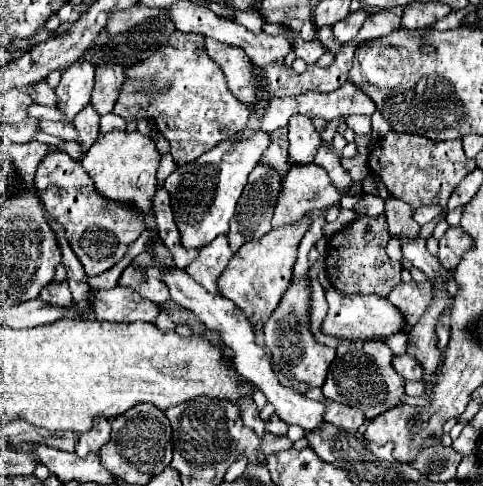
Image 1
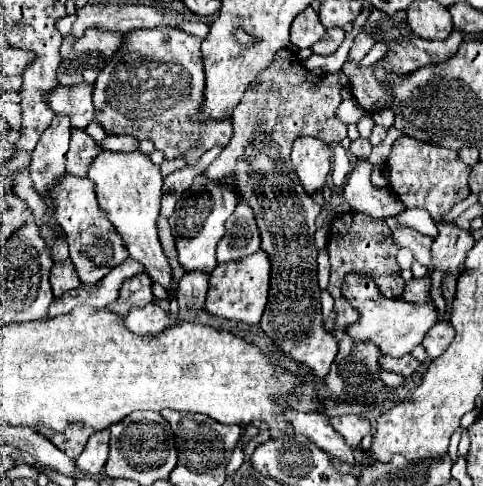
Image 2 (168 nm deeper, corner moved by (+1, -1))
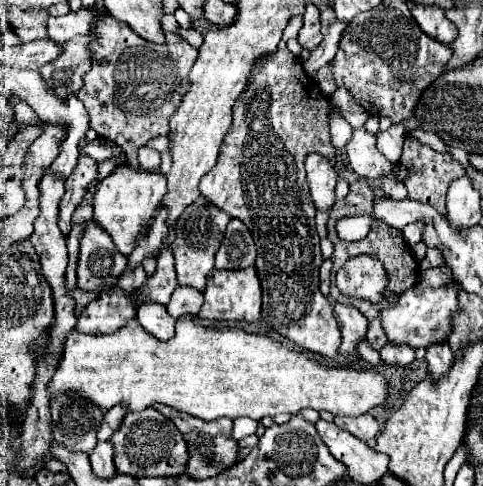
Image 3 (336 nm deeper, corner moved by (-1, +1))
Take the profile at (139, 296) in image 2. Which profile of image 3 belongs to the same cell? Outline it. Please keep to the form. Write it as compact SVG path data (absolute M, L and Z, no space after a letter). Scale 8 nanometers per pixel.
M114 287L82 309L78 315L76 331L82 331L86 335L106 335L110 331L118 331L134 317L134 295L124 297L122 289Z

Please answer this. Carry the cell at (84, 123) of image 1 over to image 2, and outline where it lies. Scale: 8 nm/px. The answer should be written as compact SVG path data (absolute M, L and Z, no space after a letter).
M74 129L70 139L70 149L66 153L68 173L84 177L88 171L88 165L98 153L100 153L100 145L84 129Z

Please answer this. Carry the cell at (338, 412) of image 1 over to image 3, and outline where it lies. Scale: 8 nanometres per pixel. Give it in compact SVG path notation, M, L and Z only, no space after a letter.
M364 413L364 415L358 415L358 417L336 415L334 423L340 429L352 433L354 437L358 437L362 441L368 441L368 439L372 439L372 437L378 435L378 423L376 423L376 419L370 413Z

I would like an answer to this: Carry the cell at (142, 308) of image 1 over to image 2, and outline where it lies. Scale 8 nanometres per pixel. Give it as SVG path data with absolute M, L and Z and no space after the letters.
M152 303L144 309L130 309L124 317L124 325L136 335L156 335L170 325L170 319L160 305Z

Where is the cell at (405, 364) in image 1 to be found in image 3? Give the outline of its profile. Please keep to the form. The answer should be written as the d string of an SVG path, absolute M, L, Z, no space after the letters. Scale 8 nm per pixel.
M386 343L386 347L382 347L382 351L380 351L380 357L386 363L408 365L408 363L414 361L414 349L410 345L392 345L392 343Z

